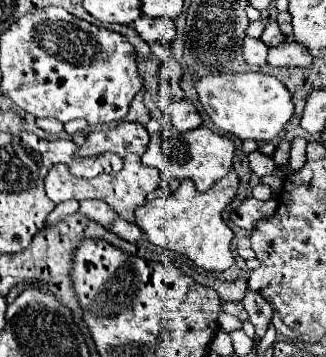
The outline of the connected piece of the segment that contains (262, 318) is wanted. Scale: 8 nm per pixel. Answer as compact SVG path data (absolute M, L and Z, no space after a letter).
M247 290L245 298L243 298L243 306L249 314L249 322L255 326L255 336L261 340L271 322L271 316L273 316L271 304L267 304L267 300L259 292Z

